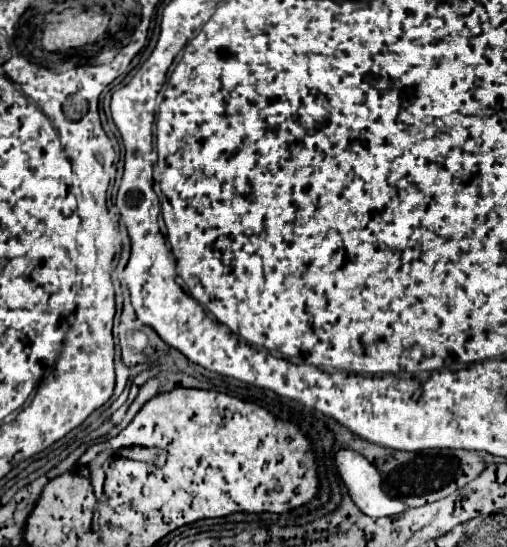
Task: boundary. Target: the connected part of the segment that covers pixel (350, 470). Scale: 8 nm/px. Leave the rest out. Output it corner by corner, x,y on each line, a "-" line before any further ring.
342,449
336,453
338,473
348,487
358,509
370,517
398,515
406,511
406,505
388,497
380,483
378,469
352,449

